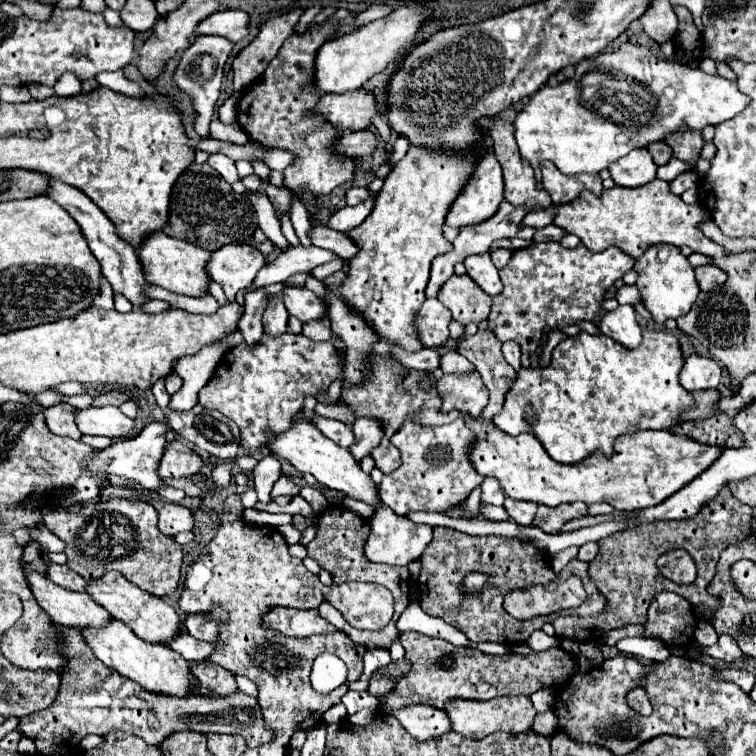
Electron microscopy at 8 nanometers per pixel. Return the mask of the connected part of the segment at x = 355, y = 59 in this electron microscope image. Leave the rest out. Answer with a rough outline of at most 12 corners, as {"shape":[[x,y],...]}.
{"shape":[[407,6],[315,56],[321,94],[359,90],[397,64],[429,10]]}

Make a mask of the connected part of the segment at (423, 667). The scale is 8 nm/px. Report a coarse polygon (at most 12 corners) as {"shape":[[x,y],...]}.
{"shape":[[403,632],[411,672],[381,712],[559,688],[561,646],[491,656]]}

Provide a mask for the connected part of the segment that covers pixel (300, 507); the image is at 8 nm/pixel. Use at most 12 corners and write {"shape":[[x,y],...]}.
{"shape":[[299,495],[286,506],[261,504],[253,508],[259,512],[301,514],[312,513],[311,506]]}

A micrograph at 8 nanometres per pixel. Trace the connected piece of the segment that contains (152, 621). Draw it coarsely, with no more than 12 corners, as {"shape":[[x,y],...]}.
{"shape":[[105,572],[85,590],[139,638],[165,644],[179,616],[161,598]]}

